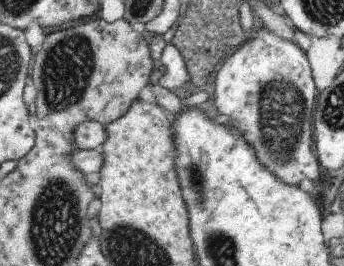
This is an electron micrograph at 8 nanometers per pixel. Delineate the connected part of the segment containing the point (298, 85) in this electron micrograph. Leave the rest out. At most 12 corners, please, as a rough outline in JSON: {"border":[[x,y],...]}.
{"border":[[258,20],[210,89],[284,184],[323,171],[306,54]]}

